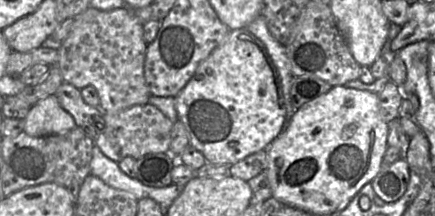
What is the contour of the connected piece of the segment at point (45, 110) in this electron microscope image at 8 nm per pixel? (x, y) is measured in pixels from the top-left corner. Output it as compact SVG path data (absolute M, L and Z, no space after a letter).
M55 95L31 106L24 119L24 132L31 137L57 135L75 127L74 118L63 109Z

